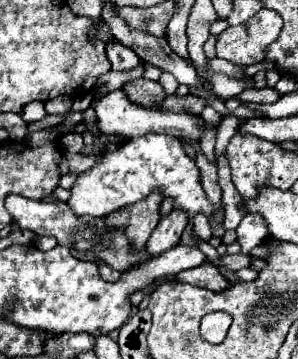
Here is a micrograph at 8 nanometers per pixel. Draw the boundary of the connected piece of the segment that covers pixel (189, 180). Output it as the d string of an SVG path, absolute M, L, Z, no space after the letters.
M148 133L136 139L128 139L118 145L114 151L102 153L102 159L88 171L78 173L74 187L70 189L68 207L78 215L106 217L118 209L130 207L150 193L162 193L162 197L174 201L174 209L184 211L190 219L198 213L210 213L208 199L204 197L204 189L200 185L196 163L184 153L178 139L168 135Z

